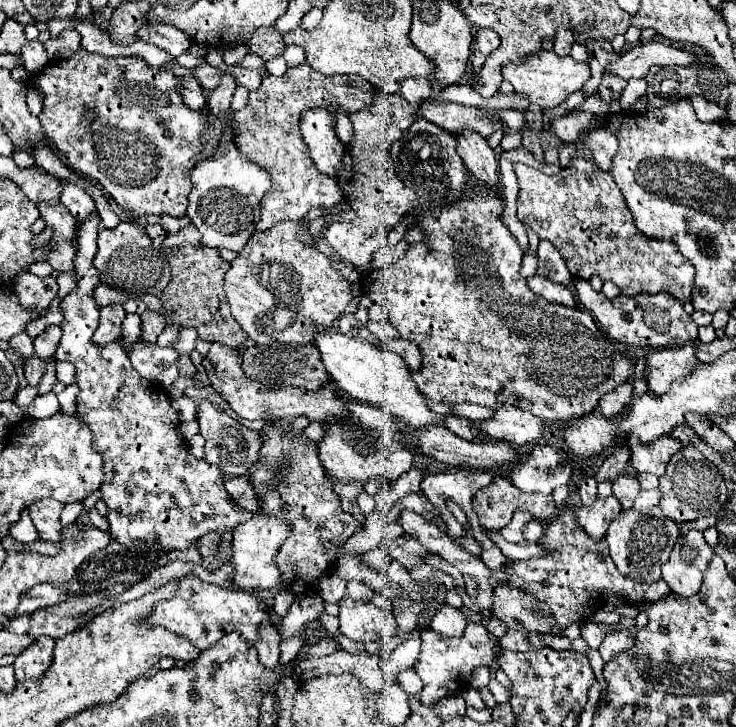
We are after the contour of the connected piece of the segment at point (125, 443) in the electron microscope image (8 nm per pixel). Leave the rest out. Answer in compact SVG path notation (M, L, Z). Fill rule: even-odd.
M96 213L88 215L84 221L76 225L76 237L70 241L76 249L74 257L74 273L78 289L66 295L60 301L60 309L64 313L62 325L62 339L56 351L56 359L70 361L76 367L76 385L80 389L76 397L76 419L82 419L94 435L94 445L104 455L104 481L100 487L102 501L108 507L106 519L110 523L110 535L114 541L132 547L138 543L148 545L156 553L170 553L170 551L186 551L190 545L208 533L218 531L226 533L234 529L238 523L244 523L252 517L250 511L242 511L242 507L234 507L230 503L230 495L226 495L224 483L226 475L218 471L218 467L208 465L204 459L196 459L188 453L184 439L178 433L178 415L172 409L170 397L162 387L152 385L148 379L142 379L138 371L132 367L130 357L117 341L106 347L94 347L92 333L98 325L98 305L92 299L94 287L100 283L98 271L92 267L92 259L96 255L96 237L100 229L100 219Z

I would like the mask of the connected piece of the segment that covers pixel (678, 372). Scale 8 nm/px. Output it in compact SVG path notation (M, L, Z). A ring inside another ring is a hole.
M684 345L676 349L656 349L648 355L646 363L648 387L656 393L664 393L674 381L688 379L700 365L700 359L696 357L694 345Z

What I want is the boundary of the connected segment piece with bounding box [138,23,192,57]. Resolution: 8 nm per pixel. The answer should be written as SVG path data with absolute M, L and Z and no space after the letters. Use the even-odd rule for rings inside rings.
M164 23L144 25L138 31L138 39L168 51L172 57L180 57L190 47L190 43L192 43L180 29L176 29L172 25L164 25Z

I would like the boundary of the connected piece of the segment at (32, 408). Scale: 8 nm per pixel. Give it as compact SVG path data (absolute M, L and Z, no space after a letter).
M49 392L45 395L37 396L27 407L26 414L32 419L42 419L50 417L60 411L60 406L56 395Z

